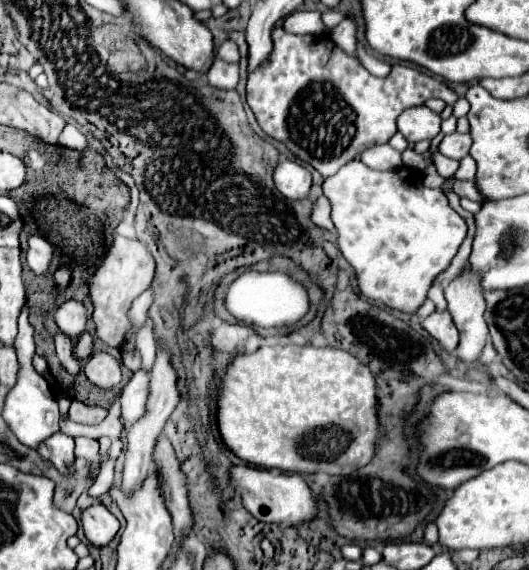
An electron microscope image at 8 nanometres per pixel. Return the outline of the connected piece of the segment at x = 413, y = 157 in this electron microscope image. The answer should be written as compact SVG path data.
M407 148L402 152L402 161L405 166L425 170L432 163L429 149L422 155L417 154L413 149Z

